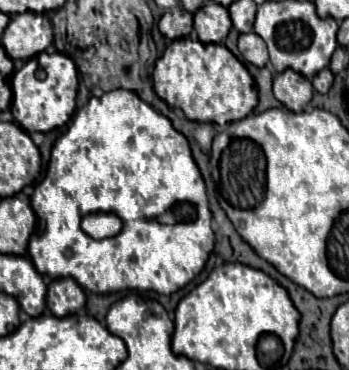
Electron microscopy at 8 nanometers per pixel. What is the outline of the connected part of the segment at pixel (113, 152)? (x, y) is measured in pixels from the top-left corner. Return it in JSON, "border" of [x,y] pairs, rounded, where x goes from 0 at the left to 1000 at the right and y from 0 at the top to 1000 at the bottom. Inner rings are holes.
{"border":[[[361,241],[264,262],[218,300],[195,354],[149,397],[132,478],[92,522],[92,559],[109,592],[132,603],[126,630],[97,635],[80,668],[109,738],[143,754],[206,749],[264,792],[395,781],[487,797],[533,776],[585,727],[613,673],[590,500],[550,430],[539,376],[493,343],[481,316],[458,311],[384,246]],[[264,570],[338,581],[350,597],[344,630],[287,651],[246,635],[229,597]]]}

